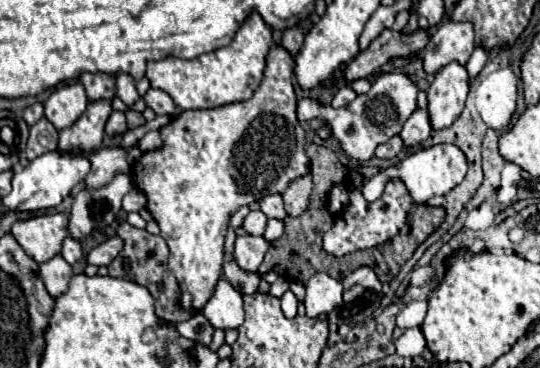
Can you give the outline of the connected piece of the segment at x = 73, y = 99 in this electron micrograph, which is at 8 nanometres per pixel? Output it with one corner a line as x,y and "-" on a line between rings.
81,82
57,88
45,102
45,118
57,128
69,128
87,108
87,96

